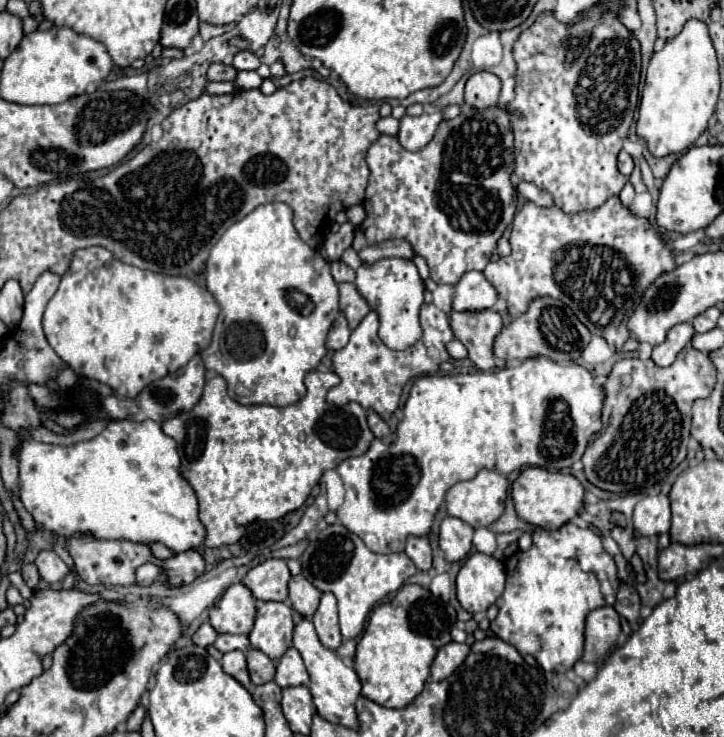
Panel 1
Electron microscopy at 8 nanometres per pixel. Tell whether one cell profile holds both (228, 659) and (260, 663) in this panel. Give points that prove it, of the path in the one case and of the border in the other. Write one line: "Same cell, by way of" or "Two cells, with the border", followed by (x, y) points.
Two cells, with the border (245, 652), (247, 667), (252, 681), (252, 686)

